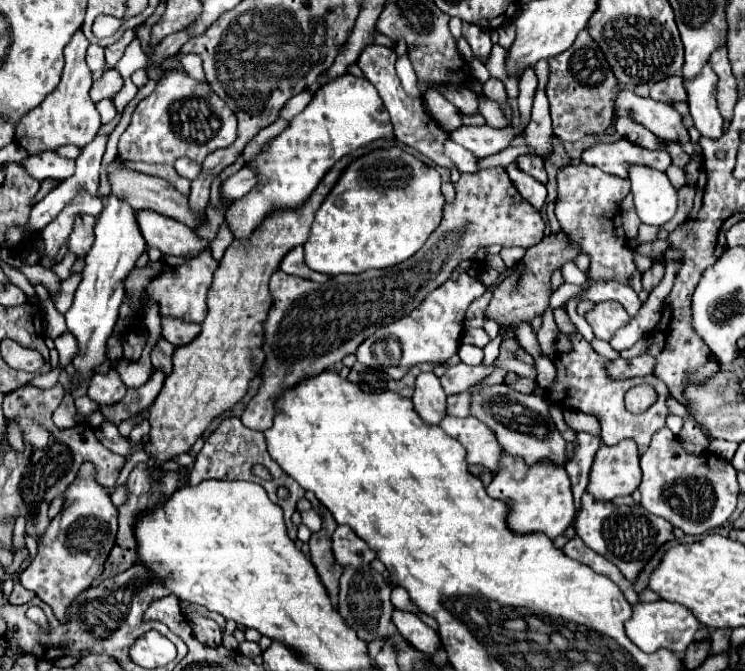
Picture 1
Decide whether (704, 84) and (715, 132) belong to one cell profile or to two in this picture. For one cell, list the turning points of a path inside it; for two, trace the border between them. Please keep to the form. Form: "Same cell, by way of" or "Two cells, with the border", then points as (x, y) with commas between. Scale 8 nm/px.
Same cell, by way of (715, 127)

